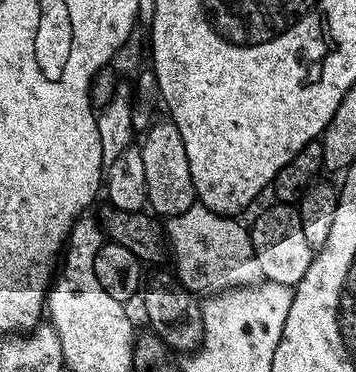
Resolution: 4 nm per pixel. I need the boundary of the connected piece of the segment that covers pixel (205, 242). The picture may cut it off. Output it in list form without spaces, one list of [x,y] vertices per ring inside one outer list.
[[[198,202],[181,215],[166,221],[169,252],[173,260],[175,256],[173,272],[184,288],[202,294],[237,284],[249,284],[260,275],[248,225],[239,222],[238,219],[217,214]]]

